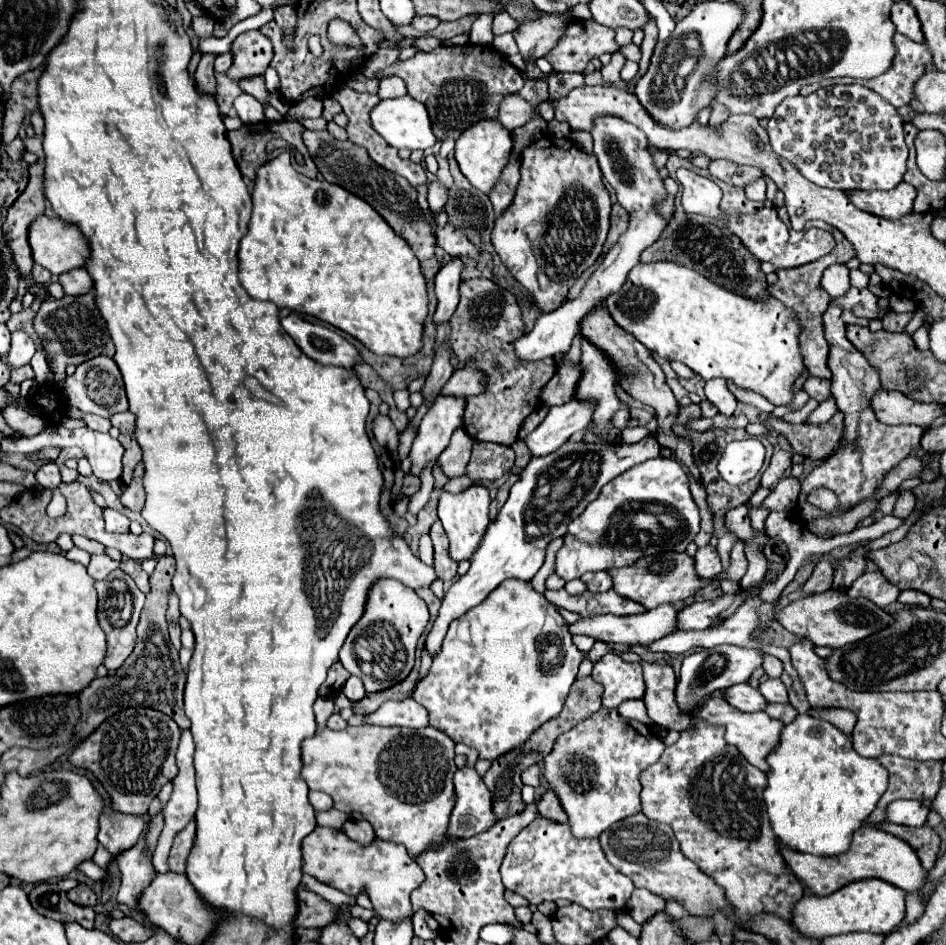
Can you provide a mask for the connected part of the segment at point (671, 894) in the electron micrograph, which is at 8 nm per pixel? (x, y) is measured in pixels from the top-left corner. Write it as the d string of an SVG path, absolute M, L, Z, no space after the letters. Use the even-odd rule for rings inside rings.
M639 812L635 816L629 816L627 820L619 820L619 824L611 824L611 828L603 832L603 836L599 836L599 842L609 864L629 876L635 888L645 888L663 896L665 900L675 898L683 902L693 916L709 916L717 908L729 908L723 890L689 858L683 856L683 852L679 850L679 842L675 840L667 824L649 820L643 812Z

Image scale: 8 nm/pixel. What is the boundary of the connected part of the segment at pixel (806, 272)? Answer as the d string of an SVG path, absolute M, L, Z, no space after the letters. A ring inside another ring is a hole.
M817 222L817 224L807 224L807 226L817 226L817 228L823 228L827 232L833 232L835 236L835 248L823 256L821 260L817 262L811 262L811 264L805 264L805 266L799 266L799 268L789 268L789 270L779 270L777 276L779 276L779 282L777 284L771 284L769 286L769 292L773 298L781 300L787 308L793 308L799 316L799 324L801 324L801 334L799 334L799 344L801 344L801 352L803 352L803 362L809 370L811 376L817 376L817 378L827 378L831 380L831 370L827 366L827 358L829 358L829 344L825 340L825 328L823 328L823 312L827 310L829 306L829 300L831 296L821 288L821 276L825 272L825 268L829 264L845 264L847 260L851 260L855 256L855 250L853 246L845 240L843 234L837 232L837 228L829 226L829 224L823 224L823 222Z

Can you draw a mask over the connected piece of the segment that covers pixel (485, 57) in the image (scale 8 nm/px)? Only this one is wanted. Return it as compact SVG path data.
M467 44L467 46L439 46L431 52L417 52L413 58L392 64L377 73L377 78L383 78L387 74L399 74L407 84L407 94L423 104L437 102L439 100L439 112L429 112L431 128L435 132L435 138L439 142L453 138L457 140L461 132L465 132L471 124L477 124L479 120L493 120L499 114L499 106L505 96L517 94L523 88L523 76L521 72L495 48L481 46L481 44Z

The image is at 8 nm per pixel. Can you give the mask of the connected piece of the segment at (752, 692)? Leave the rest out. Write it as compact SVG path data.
M747 682L743 684L735 684L731 688L727 688L727 692L721 692L721 696L737 710L743 712L759 712L767 706L765 698L759 694L759 690L751 688Z

